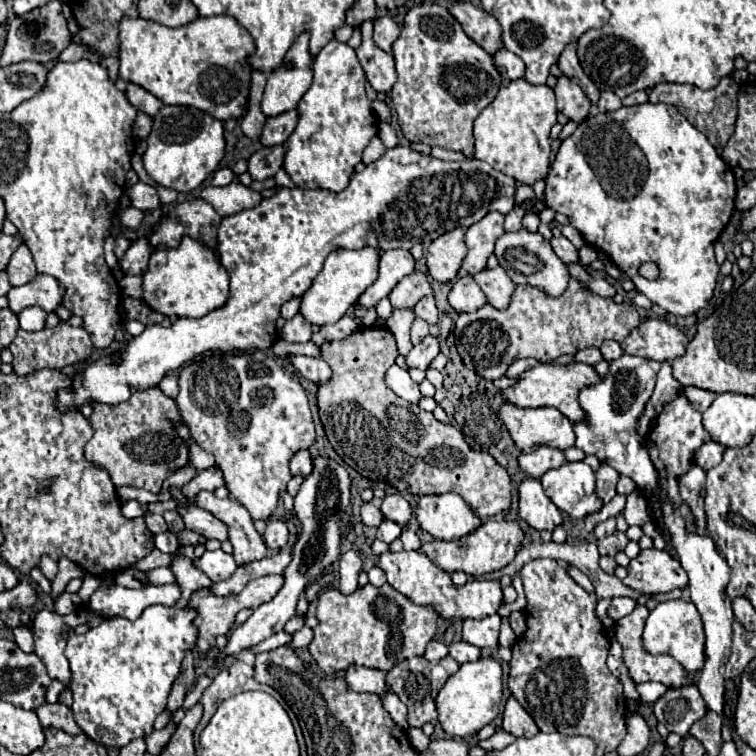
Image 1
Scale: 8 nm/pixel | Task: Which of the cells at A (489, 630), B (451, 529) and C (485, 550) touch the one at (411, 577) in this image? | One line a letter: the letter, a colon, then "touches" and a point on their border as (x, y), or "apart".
A: touches (480, 618)
B: apart
C: touches (433, 562)

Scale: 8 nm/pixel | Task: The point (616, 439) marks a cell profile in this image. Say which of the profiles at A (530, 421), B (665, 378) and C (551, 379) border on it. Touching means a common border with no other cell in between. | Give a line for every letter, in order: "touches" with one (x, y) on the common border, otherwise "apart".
A: touches (574, 434)
B: touches (647, 403)
C: touches (579, 401)

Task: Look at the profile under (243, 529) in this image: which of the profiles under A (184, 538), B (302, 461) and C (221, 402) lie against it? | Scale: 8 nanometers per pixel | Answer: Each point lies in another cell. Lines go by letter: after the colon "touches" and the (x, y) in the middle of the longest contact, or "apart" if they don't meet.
A: apart
B: apart
C: touches (242, 505)

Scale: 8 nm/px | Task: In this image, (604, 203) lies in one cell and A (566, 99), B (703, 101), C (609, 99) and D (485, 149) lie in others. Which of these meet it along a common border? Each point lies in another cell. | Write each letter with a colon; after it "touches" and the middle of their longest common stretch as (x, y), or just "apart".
A: touches (585, 117)
B: touches (687, 120)
C: touches (607, 112)
D: touches (548, 170)

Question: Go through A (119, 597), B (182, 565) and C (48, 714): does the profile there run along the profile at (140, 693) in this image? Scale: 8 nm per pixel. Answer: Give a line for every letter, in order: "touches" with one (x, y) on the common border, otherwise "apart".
A: touches (139, 615)
B: touches (177, 608)
C: touches (75, 720)

